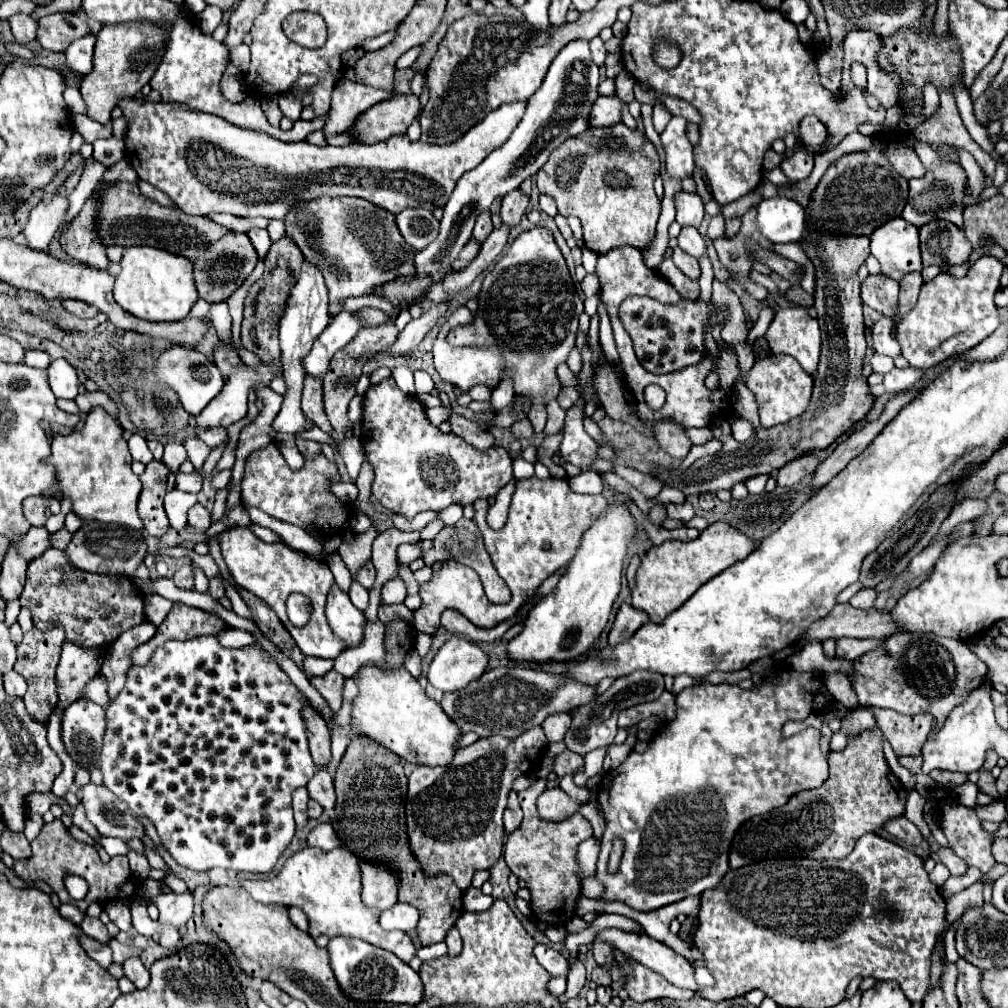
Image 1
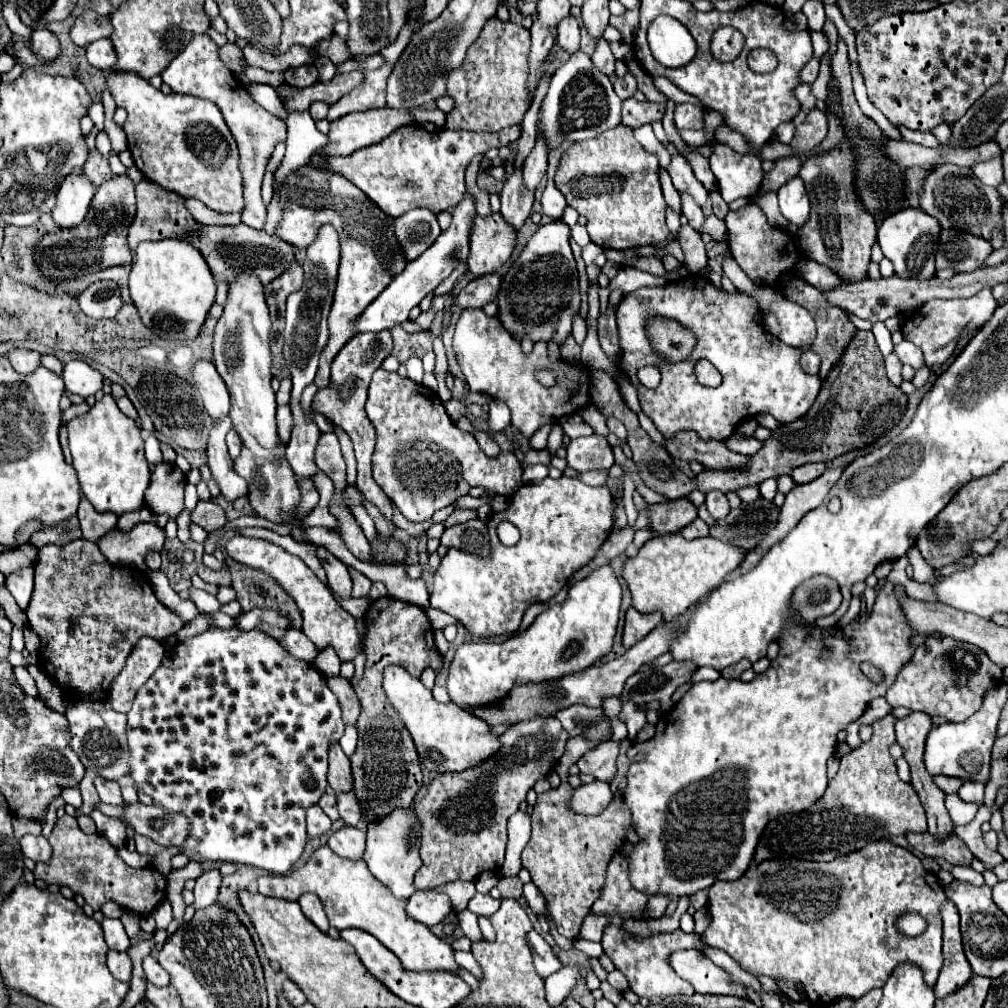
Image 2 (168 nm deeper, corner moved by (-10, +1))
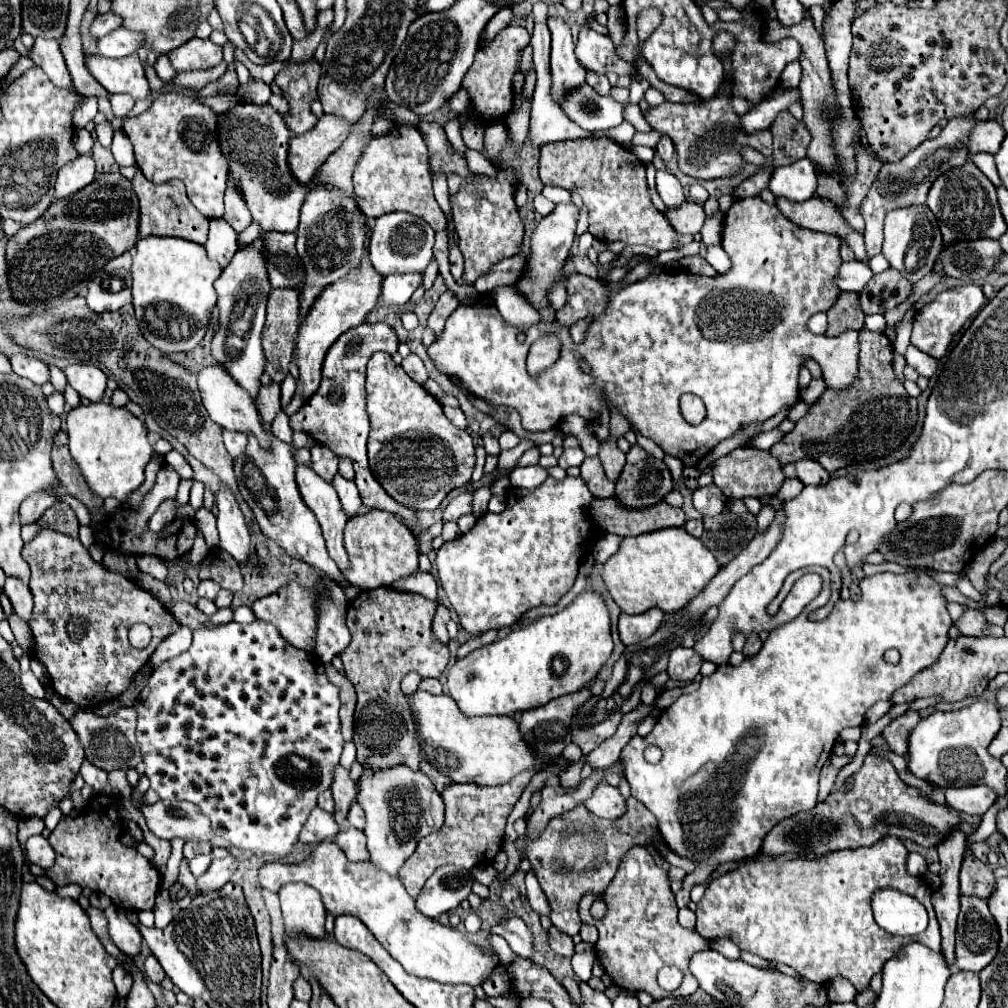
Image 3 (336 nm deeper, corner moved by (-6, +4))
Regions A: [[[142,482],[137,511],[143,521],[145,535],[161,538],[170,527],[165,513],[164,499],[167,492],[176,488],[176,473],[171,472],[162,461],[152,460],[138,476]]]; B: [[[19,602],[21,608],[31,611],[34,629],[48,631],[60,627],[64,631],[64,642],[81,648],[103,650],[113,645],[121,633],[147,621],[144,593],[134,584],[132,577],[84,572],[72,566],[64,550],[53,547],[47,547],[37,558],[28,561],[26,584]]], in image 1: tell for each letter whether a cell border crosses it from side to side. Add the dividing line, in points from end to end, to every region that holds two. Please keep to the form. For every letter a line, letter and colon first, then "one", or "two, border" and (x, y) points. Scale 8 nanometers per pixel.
A: one
B: one

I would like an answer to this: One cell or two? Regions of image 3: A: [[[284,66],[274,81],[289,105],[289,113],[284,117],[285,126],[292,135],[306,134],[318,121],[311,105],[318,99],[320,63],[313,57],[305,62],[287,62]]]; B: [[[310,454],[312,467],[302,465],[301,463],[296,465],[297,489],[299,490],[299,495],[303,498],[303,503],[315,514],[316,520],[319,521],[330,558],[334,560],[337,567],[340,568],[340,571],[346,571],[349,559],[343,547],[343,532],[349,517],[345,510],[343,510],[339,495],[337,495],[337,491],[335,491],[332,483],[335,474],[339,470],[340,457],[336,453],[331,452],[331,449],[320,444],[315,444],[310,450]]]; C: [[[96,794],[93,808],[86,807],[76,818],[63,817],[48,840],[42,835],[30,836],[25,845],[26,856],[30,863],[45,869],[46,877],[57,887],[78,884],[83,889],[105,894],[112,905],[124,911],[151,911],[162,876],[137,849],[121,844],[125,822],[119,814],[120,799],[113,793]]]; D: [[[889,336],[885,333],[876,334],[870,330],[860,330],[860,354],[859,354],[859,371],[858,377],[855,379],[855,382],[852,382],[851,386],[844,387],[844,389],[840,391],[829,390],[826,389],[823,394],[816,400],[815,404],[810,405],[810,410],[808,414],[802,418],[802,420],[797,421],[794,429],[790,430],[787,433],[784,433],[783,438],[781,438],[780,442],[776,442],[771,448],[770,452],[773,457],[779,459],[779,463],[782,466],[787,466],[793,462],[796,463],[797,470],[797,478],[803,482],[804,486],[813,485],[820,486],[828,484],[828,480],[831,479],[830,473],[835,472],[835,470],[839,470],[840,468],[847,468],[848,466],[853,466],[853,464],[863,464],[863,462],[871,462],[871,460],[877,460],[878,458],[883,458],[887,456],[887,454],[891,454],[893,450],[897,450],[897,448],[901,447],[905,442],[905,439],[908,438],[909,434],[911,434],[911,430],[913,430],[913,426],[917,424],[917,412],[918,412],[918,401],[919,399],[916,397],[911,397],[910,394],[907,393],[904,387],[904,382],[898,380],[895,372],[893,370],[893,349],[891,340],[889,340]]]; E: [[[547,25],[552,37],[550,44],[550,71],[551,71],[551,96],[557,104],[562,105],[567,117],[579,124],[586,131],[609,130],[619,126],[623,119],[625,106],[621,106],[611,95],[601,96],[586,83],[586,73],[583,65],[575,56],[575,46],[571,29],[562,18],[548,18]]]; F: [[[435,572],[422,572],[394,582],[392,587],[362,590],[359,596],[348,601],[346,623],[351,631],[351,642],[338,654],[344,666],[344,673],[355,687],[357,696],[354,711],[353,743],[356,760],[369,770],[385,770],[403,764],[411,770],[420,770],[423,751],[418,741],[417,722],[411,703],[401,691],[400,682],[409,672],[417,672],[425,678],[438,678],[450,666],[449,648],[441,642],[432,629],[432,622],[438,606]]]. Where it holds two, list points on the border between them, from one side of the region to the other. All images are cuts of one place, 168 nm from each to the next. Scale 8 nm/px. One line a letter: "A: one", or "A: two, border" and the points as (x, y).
A: one
B: two, border (312, 467), (323, 480), (331, 483)
C: two, border (48, 840), (55, 858), (52, 865), (45, 869)
D: two, border (796, 463), (805, 457), (813, 458), (829, 473)
E: two, border (585, 83), (570, 91), (561, 101), (562, 104)
F: two, border (392, 587), (406, 591), (415, 591), (435, 601)

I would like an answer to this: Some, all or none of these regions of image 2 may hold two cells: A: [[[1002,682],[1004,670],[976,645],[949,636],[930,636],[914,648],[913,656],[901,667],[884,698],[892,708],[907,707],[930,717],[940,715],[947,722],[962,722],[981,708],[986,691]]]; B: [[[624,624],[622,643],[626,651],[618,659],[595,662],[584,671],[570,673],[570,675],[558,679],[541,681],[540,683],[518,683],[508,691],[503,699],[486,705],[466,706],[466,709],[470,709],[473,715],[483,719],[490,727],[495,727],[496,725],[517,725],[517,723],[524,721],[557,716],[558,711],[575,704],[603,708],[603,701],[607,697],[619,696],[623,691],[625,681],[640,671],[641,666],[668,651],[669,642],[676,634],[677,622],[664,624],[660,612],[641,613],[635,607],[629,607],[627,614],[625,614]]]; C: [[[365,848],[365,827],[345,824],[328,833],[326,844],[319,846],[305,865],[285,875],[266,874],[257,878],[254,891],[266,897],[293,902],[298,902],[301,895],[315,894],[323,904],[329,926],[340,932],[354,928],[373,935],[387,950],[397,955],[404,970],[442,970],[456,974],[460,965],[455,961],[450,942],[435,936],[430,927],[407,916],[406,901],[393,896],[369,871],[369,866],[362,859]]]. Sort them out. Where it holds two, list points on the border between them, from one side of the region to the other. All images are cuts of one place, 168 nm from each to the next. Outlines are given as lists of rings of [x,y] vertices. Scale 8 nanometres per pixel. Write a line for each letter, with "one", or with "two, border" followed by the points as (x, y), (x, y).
A: one
B: two, border (663, 624), (661, 623), (653, 628), (635, 645), (625, 649)
C: two, border (325, 844), (346, 858), (361, 858)

